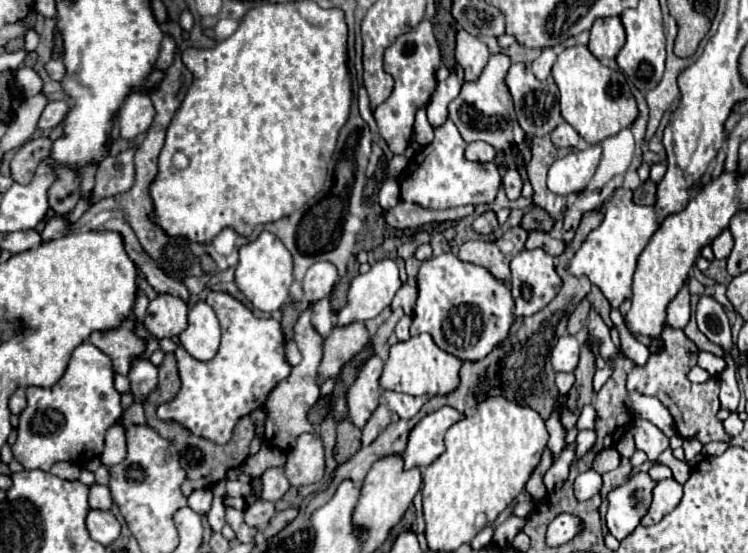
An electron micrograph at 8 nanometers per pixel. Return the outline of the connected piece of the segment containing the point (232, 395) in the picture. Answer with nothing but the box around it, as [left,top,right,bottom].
[157,291,291,445]

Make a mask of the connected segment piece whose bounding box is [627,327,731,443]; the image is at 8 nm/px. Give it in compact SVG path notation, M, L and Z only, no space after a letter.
M665 327L663 329L665 351L659 355L649 355L645 365L635 365L627 375L627 389L641 391L645 395L657 397L673 415L677 433L681 437L695 439L717 439L729 443L731 437L725 433L723 423L715 417L719 411L719 379L711 379L705 383L691 383L687 379L689 369L697 363L697 345L683 333L683 329Z

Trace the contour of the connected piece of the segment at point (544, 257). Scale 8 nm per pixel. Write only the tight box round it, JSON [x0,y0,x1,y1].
[511,249,561,317]

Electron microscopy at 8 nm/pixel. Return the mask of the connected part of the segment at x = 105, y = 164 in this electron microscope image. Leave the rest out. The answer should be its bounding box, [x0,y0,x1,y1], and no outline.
[91,149,135,203]

